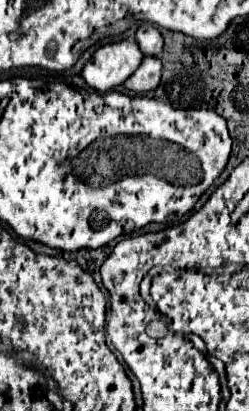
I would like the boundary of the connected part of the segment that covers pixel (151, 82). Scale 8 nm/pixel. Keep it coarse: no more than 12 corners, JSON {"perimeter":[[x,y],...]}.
{"perimeter":[[146,56],[124,86],[132,92],[156,90],[162,62]]}

